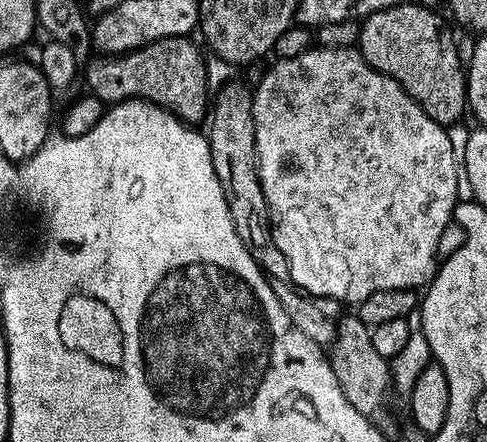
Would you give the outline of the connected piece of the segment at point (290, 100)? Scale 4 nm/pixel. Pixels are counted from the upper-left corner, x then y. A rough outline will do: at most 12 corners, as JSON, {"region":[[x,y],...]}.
{"region":[[357,49],[252,90],[290,282],[429,287],[447,127]]}

